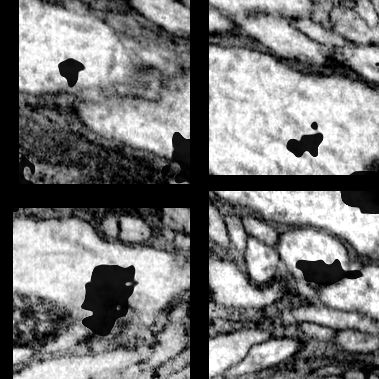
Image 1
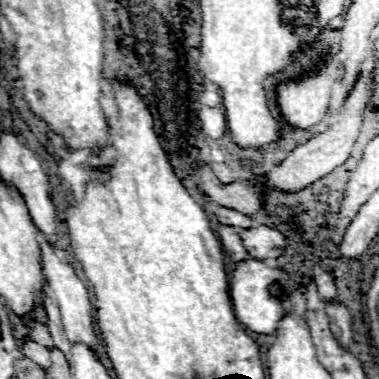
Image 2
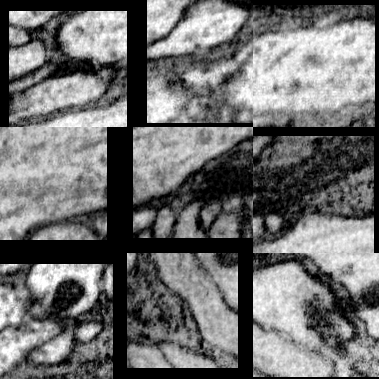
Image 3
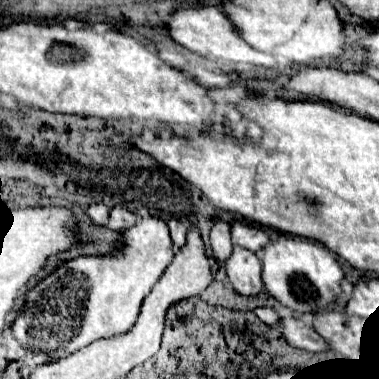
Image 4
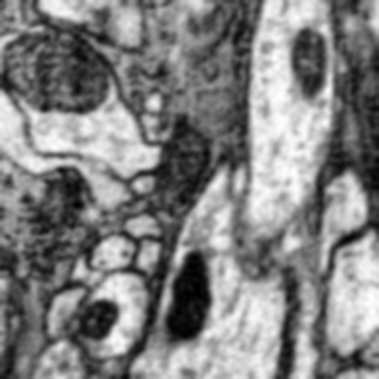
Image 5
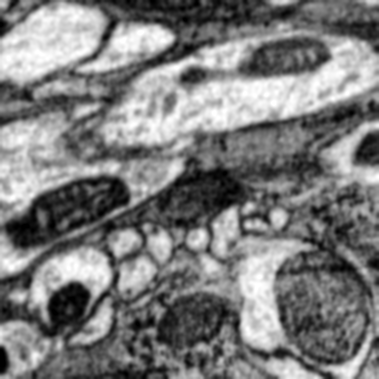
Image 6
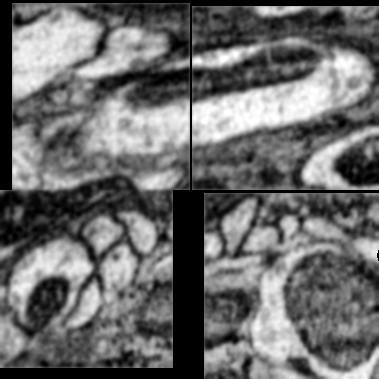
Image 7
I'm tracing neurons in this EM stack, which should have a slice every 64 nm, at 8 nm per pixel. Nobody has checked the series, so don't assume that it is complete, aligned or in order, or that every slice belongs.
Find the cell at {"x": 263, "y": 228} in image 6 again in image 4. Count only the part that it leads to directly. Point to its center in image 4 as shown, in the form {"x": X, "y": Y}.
{"x": 120, "y": 219}

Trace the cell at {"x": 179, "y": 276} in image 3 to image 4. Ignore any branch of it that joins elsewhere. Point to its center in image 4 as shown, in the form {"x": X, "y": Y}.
{"x": 109, "y": 359}

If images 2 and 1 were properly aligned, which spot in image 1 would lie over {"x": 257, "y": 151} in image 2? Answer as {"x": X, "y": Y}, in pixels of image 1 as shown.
{"x": 164, "y": 276}

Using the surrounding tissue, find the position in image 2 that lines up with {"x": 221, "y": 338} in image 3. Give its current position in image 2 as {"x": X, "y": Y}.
{"x": 349, "y": 140}

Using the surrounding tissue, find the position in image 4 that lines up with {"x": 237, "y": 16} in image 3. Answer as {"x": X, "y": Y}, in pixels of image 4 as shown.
{"x": 161, "y": 19}

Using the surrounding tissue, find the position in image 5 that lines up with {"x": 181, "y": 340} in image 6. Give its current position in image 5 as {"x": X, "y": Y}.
{"x": 41, "y": 216}

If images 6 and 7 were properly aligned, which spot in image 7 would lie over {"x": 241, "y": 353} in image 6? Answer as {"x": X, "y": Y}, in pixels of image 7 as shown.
{"x": 255, "y": 356}

